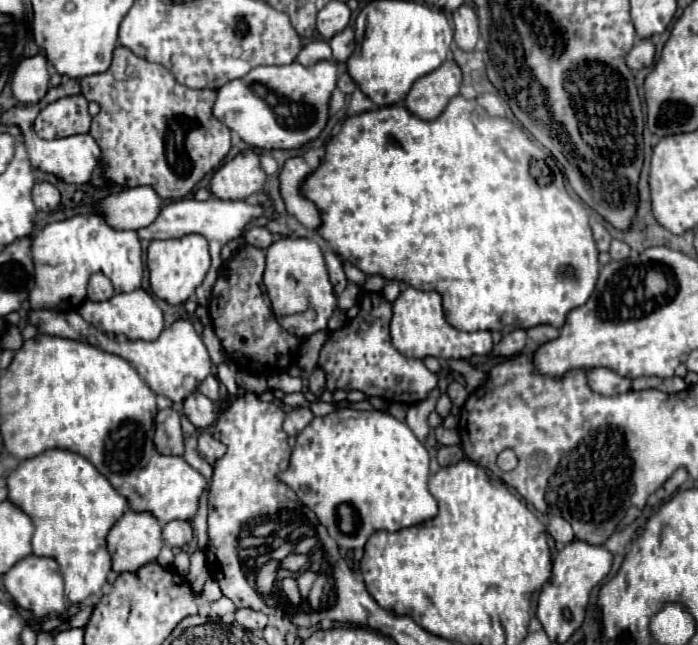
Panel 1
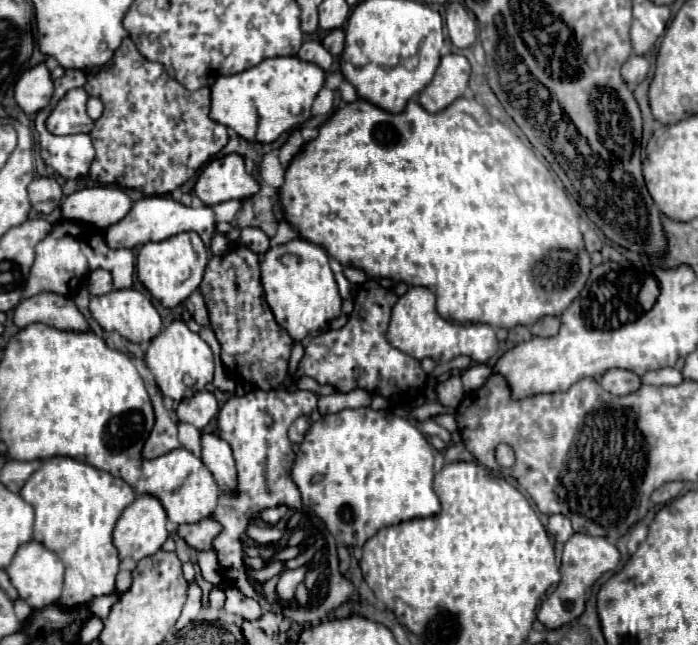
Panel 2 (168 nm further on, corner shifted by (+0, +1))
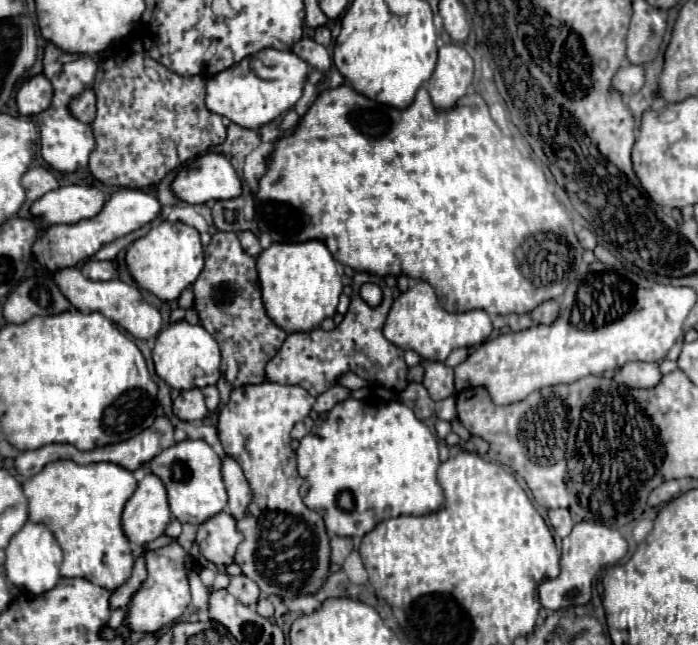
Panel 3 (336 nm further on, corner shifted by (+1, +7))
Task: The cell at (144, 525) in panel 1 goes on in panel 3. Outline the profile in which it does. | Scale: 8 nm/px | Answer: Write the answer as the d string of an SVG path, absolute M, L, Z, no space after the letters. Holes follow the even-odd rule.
M147 472L123 510L123 530L133 544L147 544L165 534L171 520L163 482Z

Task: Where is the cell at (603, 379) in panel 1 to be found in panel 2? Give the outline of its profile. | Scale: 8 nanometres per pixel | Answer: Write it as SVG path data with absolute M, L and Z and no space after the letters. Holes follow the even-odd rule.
M608 370L602 378L600 378L600 386L604 390L608 390L610 394L630 394L634 390L638 390L642 386L642 380L638 374L628 372L628 370Z

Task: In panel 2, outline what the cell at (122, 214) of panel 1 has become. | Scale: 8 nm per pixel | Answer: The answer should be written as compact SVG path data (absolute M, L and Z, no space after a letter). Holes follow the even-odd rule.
M94 186L70 194L62 204L62 216L66 220L88 222L106 230L120 222L132 208L134 200L122 188Z

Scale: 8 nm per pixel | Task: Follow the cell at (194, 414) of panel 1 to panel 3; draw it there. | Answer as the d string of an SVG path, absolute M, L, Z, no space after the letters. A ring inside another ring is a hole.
M191 388L191 390L181 392L173 400L173 414L179 420L203 420L207 416L203 392L199 388Z

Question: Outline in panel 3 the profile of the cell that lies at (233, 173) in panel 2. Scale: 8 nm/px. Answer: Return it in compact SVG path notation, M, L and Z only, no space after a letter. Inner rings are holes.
M207 152L195 158L191 164L187 164L183 170L179 170L175 180L171 182L171 190L179 200L187 204L205 204L209 200L237 198L241 194L241 180L227 156L217 152Z

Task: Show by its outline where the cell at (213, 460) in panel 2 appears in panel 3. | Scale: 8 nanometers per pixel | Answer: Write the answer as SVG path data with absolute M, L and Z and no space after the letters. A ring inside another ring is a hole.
M223 456L223 478L229 494L229 510L237 520L241 520L247 512L247 506L251 504L253 492L241 466L229 456Z

